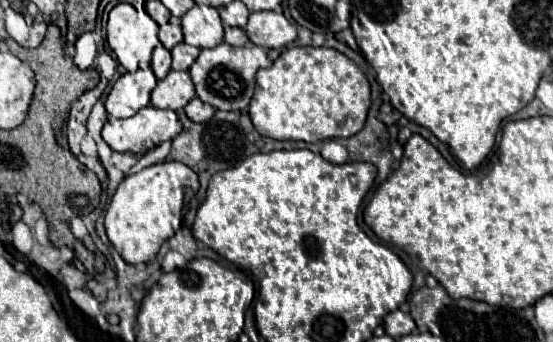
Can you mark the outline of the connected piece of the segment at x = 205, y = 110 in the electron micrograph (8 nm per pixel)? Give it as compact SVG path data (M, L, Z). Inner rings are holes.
M193 98L193 100L185 106L185 114L187 114L193 122L207 122L207 120L215 114L215 108L213 108L211 104L201 102L199 98Z

